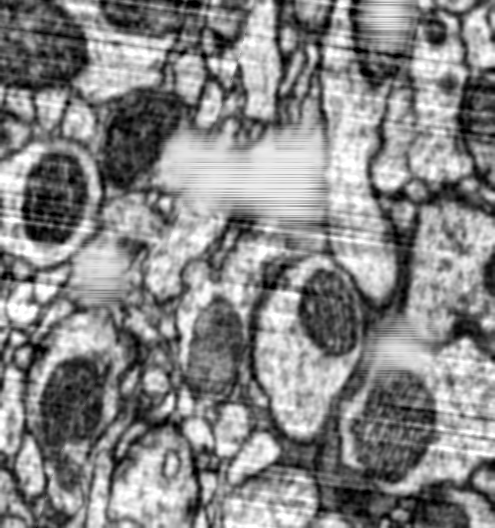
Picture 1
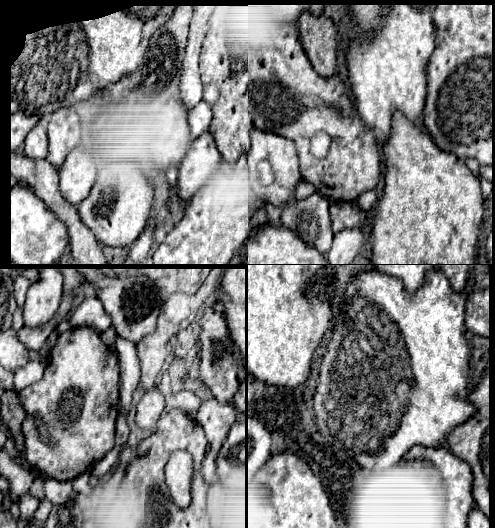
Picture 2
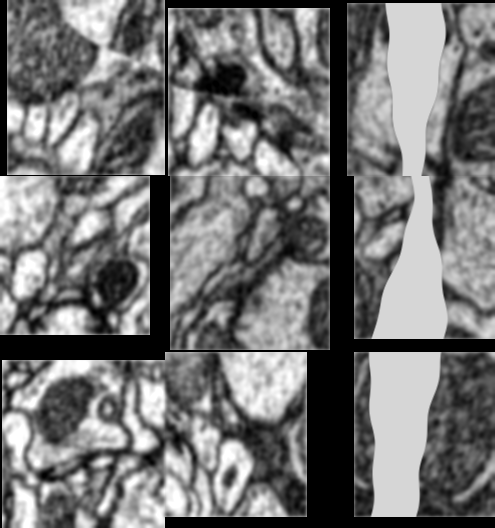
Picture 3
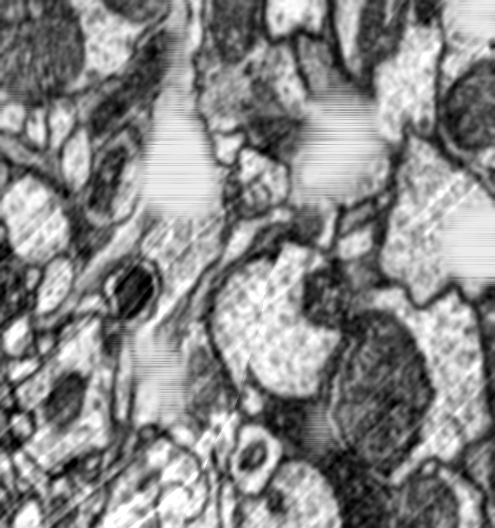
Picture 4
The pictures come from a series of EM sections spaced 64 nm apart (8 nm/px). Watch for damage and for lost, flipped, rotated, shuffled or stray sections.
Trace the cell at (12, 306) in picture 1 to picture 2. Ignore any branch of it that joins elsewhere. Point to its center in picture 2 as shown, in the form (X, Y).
(10, 352)

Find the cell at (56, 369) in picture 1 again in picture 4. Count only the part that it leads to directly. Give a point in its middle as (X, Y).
(71, 396)

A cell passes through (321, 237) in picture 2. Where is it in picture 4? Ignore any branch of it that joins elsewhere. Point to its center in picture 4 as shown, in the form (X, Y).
(314, 222)

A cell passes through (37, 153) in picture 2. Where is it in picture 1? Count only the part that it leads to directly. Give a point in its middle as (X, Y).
(19, 101)

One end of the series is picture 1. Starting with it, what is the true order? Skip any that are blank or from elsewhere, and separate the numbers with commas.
1, 3, 4, 2

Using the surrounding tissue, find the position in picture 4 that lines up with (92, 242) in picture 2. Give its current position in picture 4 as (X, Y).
(89, 231)

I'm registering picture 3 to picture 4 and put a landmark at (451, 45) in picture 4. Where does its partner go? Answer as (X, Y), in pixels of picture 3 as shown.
(466, 58)

